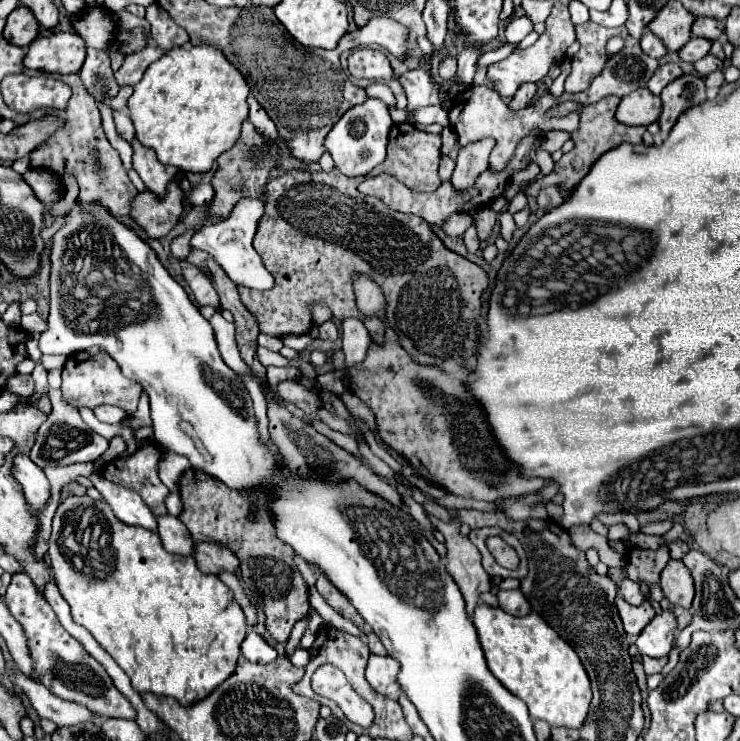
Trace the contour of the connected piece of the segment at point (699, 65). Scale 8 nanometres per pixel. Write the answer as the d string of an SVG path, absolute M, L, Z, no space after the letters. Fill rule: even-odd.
M708 54L708 56L704 56L702 60L698 60L696 64L694 64L694 68L696 68L696 72L698 74L702 74L702 76L708 76L710 72L714 72L714 70L722 70L722 60L718 60L716 56L712 56L712 54Z

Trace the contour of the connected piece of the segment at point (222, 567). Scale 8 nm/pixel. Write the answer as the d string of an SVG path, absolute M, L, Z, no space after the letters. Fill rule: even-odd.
M200 542L194 548L194 558L198 568L204 574L220 574L220 572L236 572L238 558L222 544L216 542Z

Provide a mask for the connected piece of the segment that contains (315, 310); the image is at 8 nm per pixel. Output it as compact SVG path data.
M314 304L312 308L310 308L310 314L312 314L312 322L316 324L316 326L320 326L322 322L326 322L326 320L330 320L332 318L332 314L330 314L330 310L326 308L326 306L322 306L322 304Z

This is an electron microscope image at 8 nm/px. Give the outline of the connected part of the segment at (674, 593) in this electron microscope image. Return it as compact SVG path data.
M670 560L660 574L660 588L664 596L680 608L690 608L694 598L694 582L682 560Z

